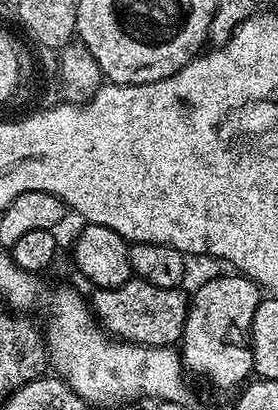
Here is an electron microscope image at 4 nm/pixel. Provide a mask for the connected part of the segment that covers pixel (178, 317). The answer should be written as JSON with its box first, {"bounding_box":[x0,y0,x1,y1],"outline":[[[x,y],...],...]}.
{"bounding_box":[89,277,189,347],"outline":[[[132,277],[125,285],[121,285],[117,289],[100,287],[90,293],[92,294],[89,295],[91,313],[108,335],[124,339],[127,343],[139,343],[142,347],[170,347],[182,340],[189,306],[188,292],[183,292],[183,289],[179,287],[161,289],[157,285],[149,285],[149,281]]]}

